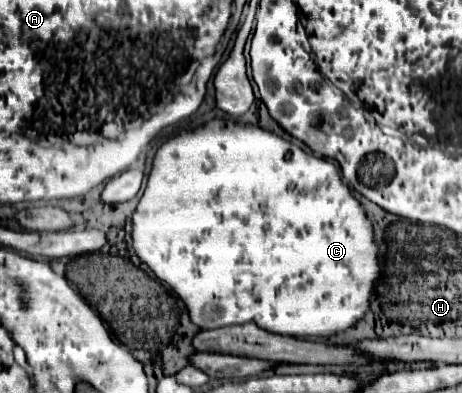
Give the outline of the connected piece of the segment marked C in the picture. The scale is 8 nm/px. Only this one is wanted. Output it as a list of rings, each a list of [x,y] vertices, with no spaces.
[[[218,118],[194,130],[180,130],[174,138],[168,138],[158,148],[152,160],[152,170],[148,174],[146,190],[132,214],[130,236],[132,236],[132,248],[136,256],[154,272],[154,276],[162,284],[168,284],[172,292],[186,304],[192,324],[196,324],[200,330],[256,322],[262,330],[272,332],[272,334],[296,336],[296,338],[298,336],[328,338],[332,334],[338,334],[356,326],[366,316],[366,312],[370,310],[370,298],[374,294],[376,282],[382,276],[380,246],[374,238],[372,222],[366,210],[362,208],[360,200],[356,200],[350,188],[342,182],[334,162],[324,160],[312,152],[306,152],[300,146],[286,142],[284,138],[280,138],[278,134],[270,130],[262,130],[260,126],[218,120]]]

